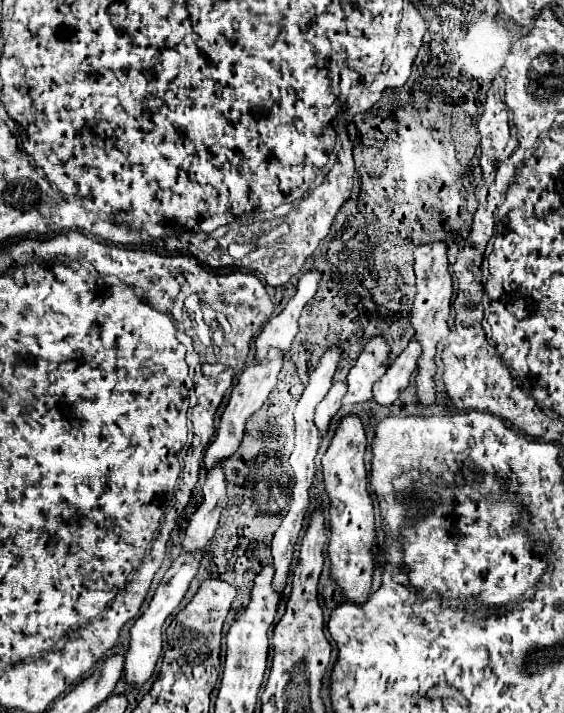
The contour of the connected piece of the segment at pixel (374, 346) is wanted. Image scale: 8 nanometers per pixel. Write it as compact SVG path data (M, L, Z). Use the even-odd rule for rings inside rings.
M373 338L357 358L355 366L351 368L347 376L347 394L343 398L343 404L365 404L373 400L373 384L385 374L387 370L387 356L389 346L383 338Z

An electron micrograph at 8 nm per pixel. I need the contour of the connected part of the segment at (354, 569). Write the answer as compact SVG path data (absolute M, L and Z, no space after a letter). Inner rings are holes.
M345 416L341 418L341 424L337 426L337 432L331 440L329 450L323 456L323 480L325 480L325 492L329 496L329 530L331 530L331 540L327 544L327 556L331 562L331 580L343 590L345 598L351 602L365 602L371 594L371 582L373 582L373 572L375 572L375 562L373 562L373 546L375 546L375 510L373 510L373 500L367 492L367 470L365 470L365 450L367 450L367 440L363 432L363 424L357 416Z

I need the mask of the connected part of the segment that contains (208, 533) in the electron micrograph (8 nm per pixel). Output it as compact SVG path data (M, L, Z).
M217 466L207 474L207 480L203 484L203 502L189 520L181 548L183 552L203 552L209 546L219 526L219 514L225 506L227 506L225 476L223 468Z

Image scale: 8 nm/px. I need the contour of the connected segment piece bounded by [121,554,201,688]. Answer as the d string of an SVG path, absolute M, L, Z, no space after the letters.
M181 554L173 564L171 568L165 572L159 588L155 590L147 610L135 620L133 628L131 628L131 642L129 642L129 650L125 652L125 664L123 664L123 680L129 684L129 686L135 686L135 688L141 688L145 682L151 680L153 672L155 672L155 666L161 658L161 650L163 650L163 624L167 620L167 616L179 606L179 602L183 600L195 572L197 572L197 566L199 566L199 560L201 560L201 554Z

